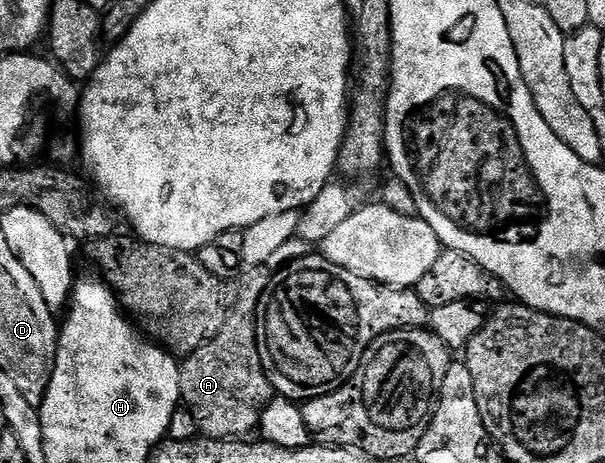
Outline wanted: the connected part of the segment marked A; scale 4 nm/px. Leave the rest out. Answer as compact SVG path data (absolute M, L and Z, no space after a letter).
M245 267L238 280L236 301L230 310L230 318L226 318L226 326L218 330L218 334L206 342L189 356L183 357L180 364L180 395L185 408L190 408L198 422L201 433L210 440L247 440L257 435L261 427L263 412L274 399L274 389L264 373L262 358L258 350L258 310L260 299L270 286L274 275L271 267Z

